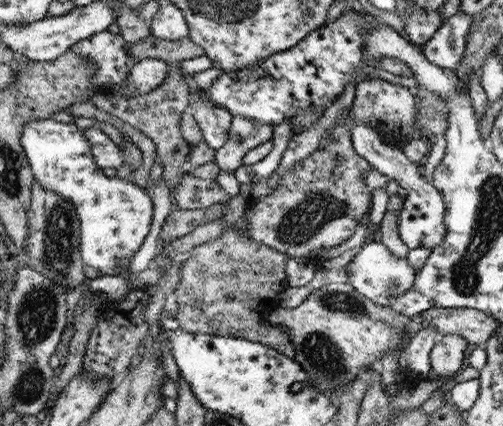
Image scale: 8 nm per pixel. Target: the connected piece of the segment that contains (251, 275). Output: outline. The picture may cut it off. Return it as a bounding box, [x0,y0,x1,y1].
[175,229,296,359]

